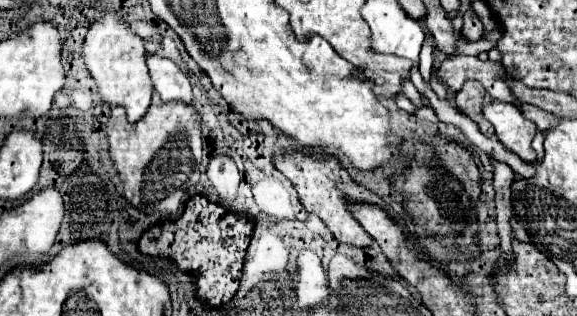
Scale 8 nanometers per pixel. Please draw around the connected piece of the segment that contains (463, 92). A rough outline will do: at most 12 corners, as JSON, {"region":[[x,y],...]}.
{"region":[[475,80],[457,92],[457,108],[487,138],[495,134],[481,112],[485,90]]}

